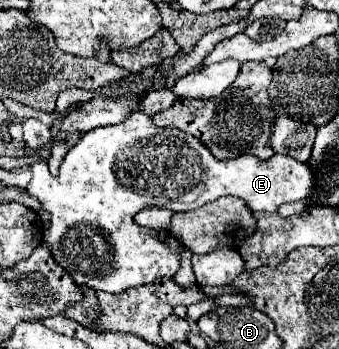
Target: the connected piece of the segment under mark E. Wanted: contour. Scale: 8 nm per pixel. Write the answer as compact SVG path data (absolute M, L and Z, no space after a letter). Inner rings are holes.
M131 111L119 125L85 133L81 141L65 155L57 177L50 175L45 161L33 161L31 171L33 179L27 185L27 191L41 201L45 211L51 213L49 229L45 233L45 243L51 247L51 257L77 285L107 293L121 293L129 287L153 283L159 277L173 277L181 267L179 255L184 247L170 232L158 232L141 227L135 221L123 221L133 219L133 215L141 209L167 207L171 211L191 211L223 195L233 195L245 199L255 213L273 213L283 203L313 195L319 185L315 169L309 163L299 163L287 155L273 155L267 161L253 155L239 155L229 161L219 161L197 137L179 129L161 129L143 111Z

